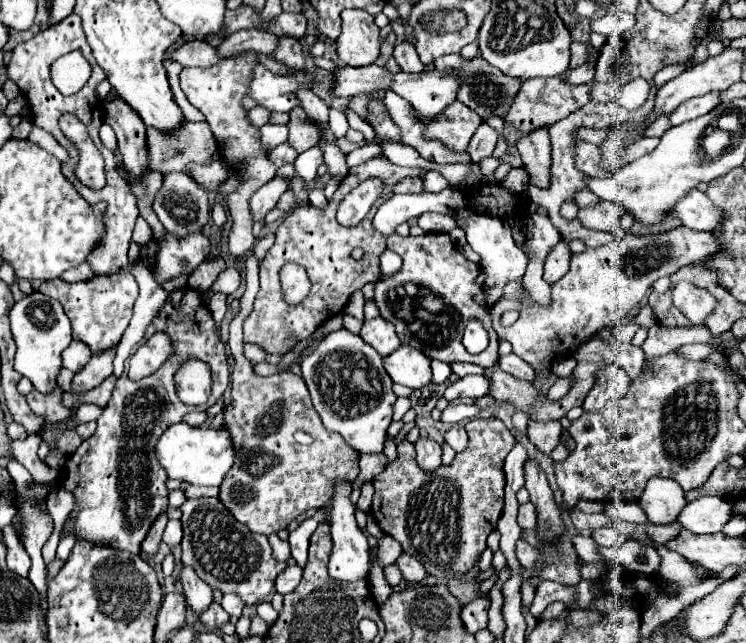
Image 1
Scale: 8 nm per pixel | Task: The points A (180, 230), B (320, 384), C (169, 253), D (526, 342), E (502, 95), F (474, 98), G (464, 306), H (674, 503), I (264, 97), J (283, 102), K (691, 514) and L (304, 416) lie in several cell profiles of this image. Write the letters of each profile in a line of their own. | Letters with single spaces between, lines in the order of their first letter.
A
B
C
D
E F
G
H
I J
K
L

